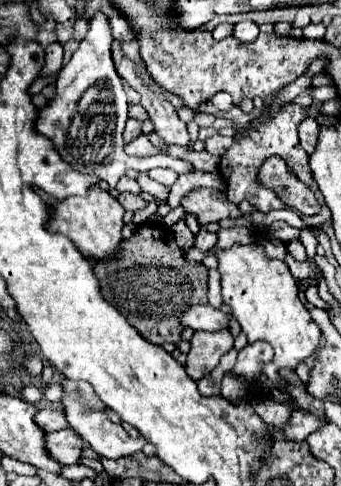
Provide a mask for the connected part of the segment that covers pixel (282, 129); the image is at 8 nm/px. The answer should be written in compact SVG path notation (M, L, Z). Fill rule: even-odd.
M288 103L280 109L280 113L276 113L270 121L266 123L258 123L252 131L240 131L234 135L234 145L220 157L220 173L226 181L226 195L230 201L240 203L244 199L248 199L258 211L268 213L270 209L282 209L284 203L276 197L276 195L268 195L268 191L256 183L252 183L252 177L256 175L254 171L258 171L258 167L262 165L262 159L266 159L268 155L280 155L282 159L286 159L286 163L290 165L290 169L298 175L298 179L302 179L302 183L306 183L308 187L312 187L312 191L316 195L320 195L320 189L312 177L312 169L308 163L308 155L306 151L302 151L300 143L298 143L298 125L302 123L302 119L308 117L308 109L296 103Z

